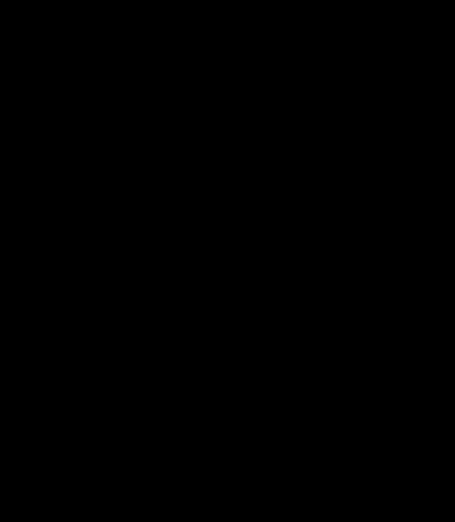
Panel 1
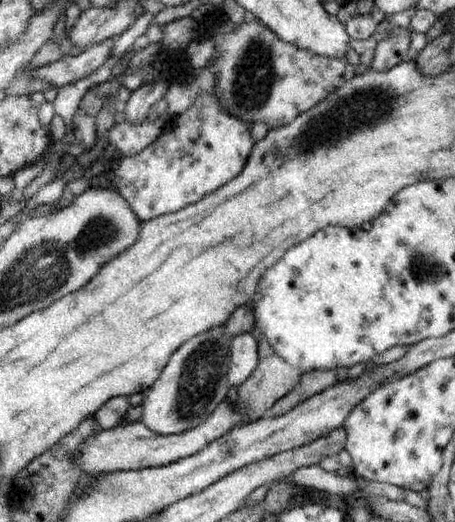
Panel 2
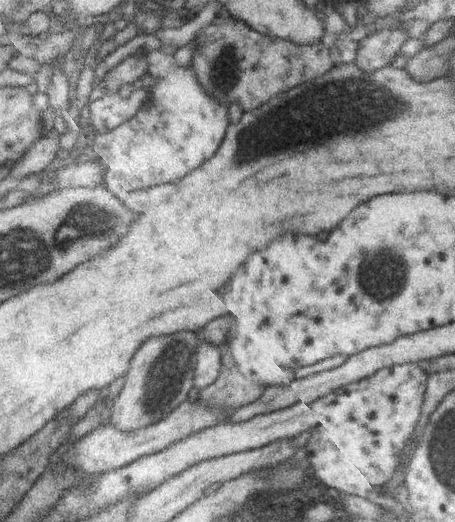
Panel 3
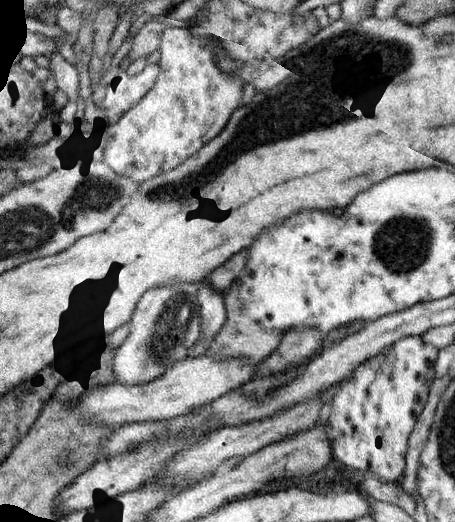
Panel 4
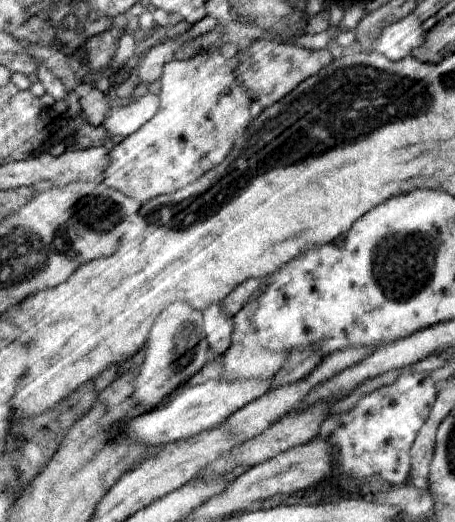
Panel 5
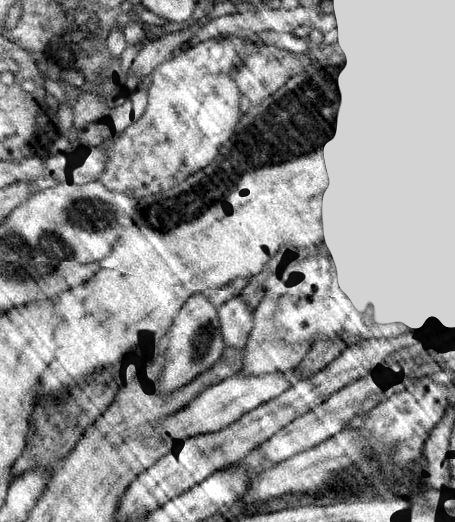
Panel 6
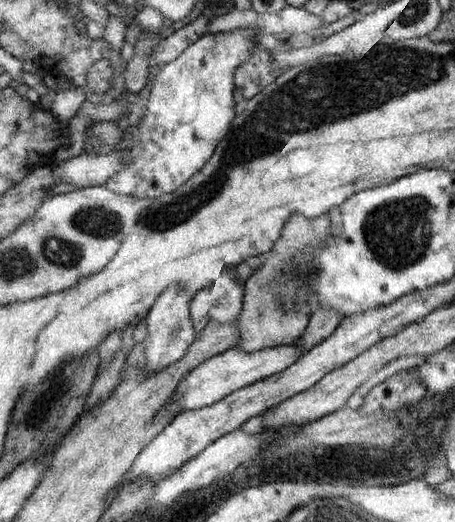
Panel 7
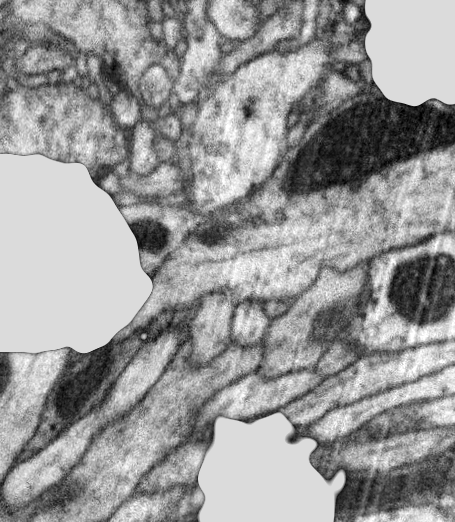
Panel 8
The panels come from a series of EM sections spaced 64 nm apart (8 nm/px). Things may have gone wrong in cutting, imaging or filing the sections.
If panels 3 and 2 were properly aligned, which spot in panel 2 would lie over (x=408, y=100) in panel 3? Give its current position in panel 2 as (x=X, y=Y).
(x=426, y=91)

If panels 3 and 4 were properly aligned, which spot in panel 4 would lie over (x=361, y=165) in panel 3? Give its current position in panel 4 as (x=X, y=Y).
(x=372, y=141)

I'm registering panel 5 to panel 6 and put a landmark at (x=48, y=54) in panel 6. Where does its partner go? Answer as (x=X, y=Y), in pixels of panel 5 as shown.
(x=61, y=54)

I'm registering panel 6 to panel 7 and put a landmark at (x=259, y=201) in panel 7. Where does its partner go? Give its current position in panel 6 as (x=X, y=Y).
(x=257, y=225)

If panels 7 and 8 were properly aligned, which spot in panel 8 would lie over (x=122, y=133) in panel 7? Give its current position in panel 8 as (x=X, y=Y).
(x=167, y=150)

